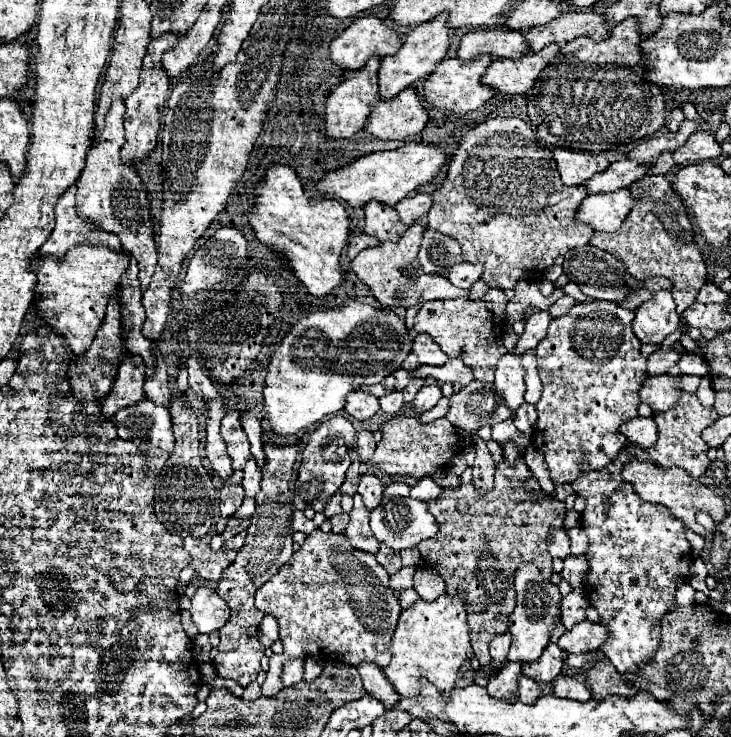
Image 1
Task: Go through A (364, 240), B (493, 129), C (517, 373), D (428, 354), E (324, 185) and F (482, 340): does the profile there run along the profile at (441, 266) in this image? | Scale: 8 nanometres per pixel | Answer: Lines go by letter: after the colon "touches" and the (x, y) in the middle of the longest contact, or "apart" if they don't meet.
A: apart
B: touches (450, 238)
C: apart
D: apart
E: apart
F: apart

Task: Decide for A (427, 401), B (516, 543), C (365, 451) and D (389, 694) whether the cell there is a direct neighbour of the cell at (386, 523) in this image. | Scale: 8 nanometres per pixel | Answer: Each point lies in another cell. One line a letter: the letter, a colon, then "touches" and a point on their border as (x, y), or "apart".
A: apart
B: touches (437, 523)
C: apart
D: apart

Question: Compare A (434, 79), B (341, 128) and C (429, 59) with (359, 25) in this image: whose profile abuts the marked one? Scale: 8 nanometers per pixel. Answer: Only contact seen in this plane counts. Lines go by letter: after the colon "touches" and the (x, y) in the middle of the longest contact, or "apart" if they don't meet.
A: apart
B: touches (364, 65)
C: touches (396, 51)

